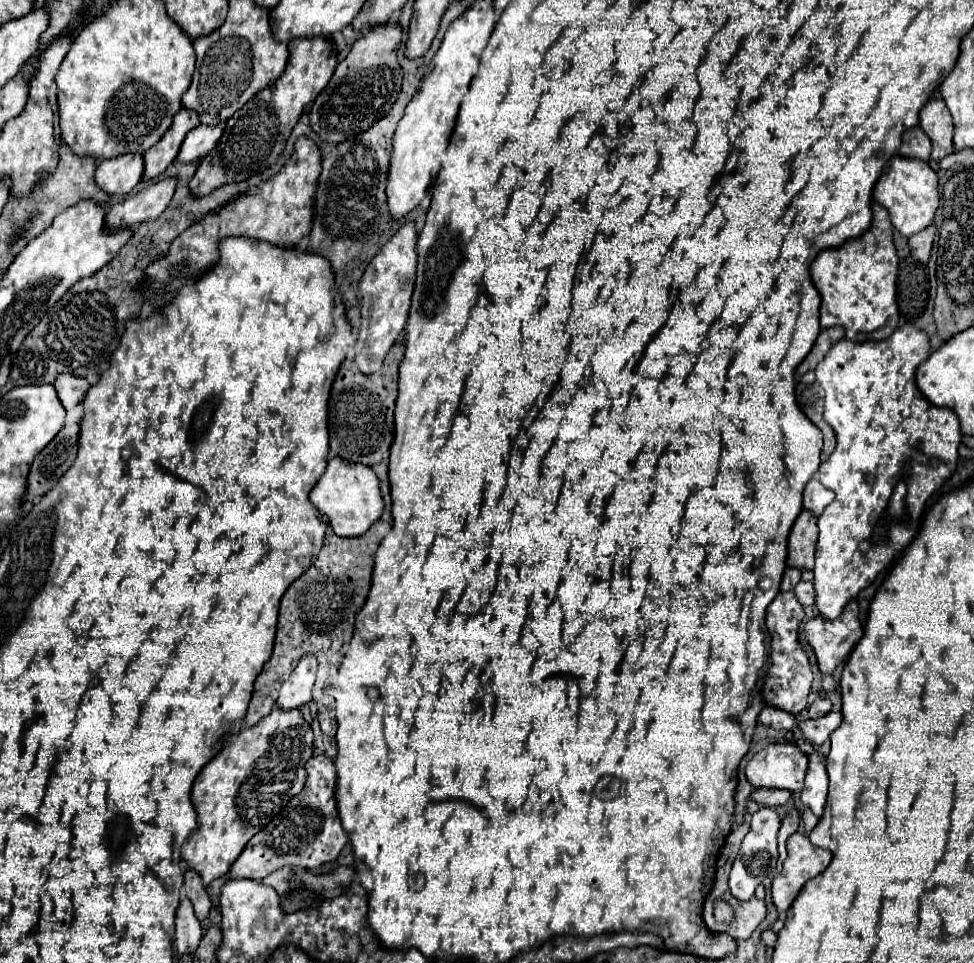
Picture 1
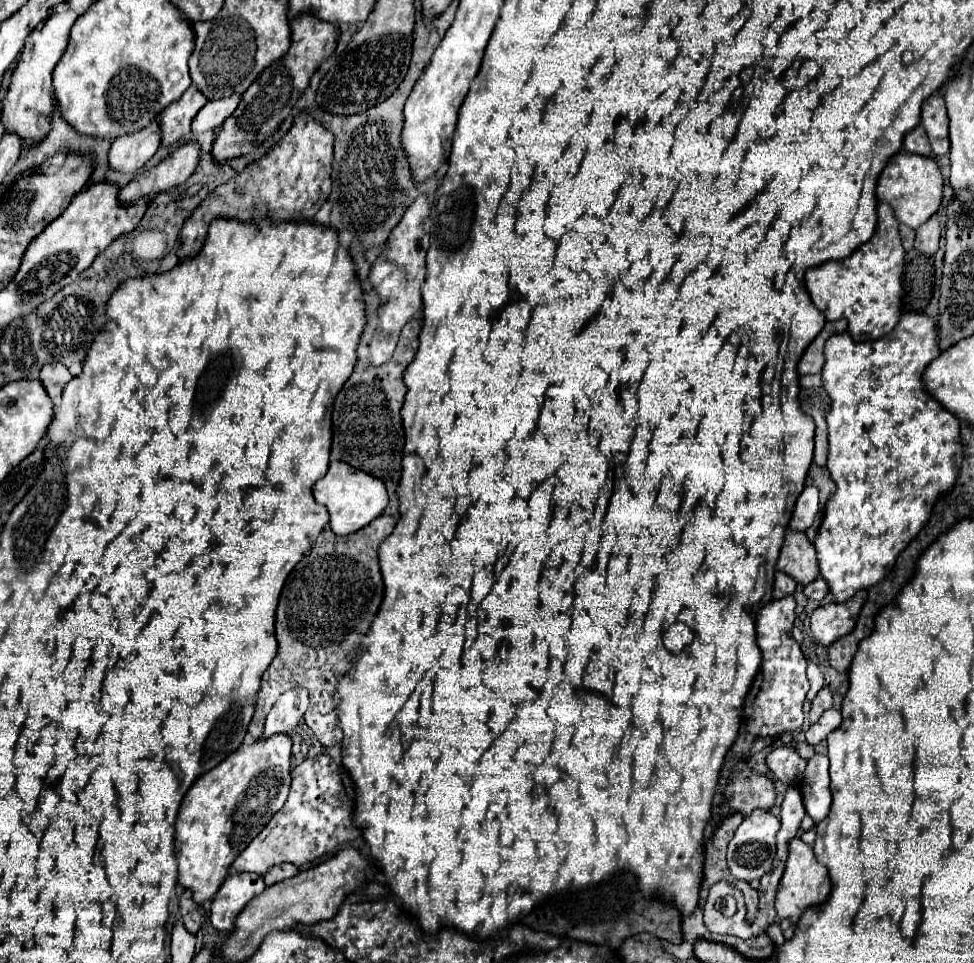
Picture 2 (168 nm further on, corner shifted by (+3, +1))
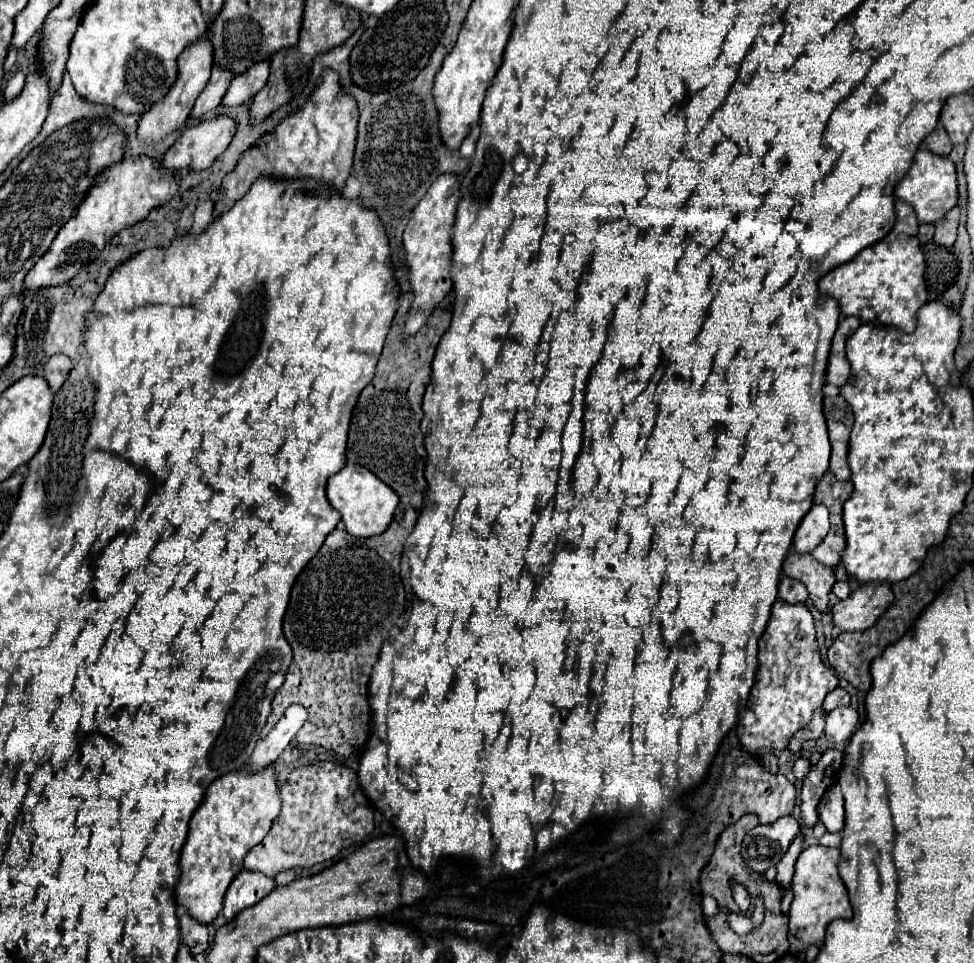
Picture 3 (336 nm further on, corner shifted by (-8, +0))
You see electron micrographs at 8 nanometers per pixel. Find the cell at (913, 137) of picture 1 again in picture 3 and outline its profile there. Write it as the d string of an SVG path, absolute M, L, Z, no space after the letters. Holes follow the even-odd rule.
M937 125L937 127L933 129L933 133L927 135L925 147L927 147L929 151L937 153L937 155L947 155L947 153L953 149L953 145L951 145L951 141L949 141L949 137L947 137L947 133L945 133L945 129L943 129L941 125Z

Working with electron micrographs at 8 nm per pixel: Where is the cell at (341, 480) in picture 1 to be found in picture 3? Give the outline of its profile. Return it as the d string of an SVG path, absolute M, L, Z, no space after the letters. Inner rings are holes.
M347 463L339 473L329 477L327 499L331 507L341 513L347 533L351 533L353 537L373 537L383 533L389 527L395 507L399 503L399 497L393 489L379 481L371 471L357 467L353 463Z

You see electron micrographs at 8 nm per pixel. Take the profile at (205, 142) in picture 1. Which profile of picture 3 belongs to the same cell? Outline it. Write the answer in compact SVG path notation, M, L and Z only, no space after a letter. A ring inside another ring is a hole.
M263 61L259 65L255 65L255 69L249 69L247 73L233 77L231 87L227 89L225 97L223 97L223 105L225 107L237 107L247 103L251 97L255 97L263 85L267 83L269 77L269 63Z

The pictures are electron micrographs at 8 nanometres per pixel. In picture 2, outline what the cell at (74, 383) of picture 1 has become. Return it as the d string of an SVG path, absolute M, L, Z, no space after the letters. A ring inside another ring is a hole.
M50 362L50 364L46 364L46 366L42 368L42 372L40 372L40 382L42 382L42 386L44 386L46 392L48 392L48 396L50 396L54 402L60 400L62 388L64 388L64 384L66 384L70 378L72 378L72 374L70 374L70 372L64 368L64 364L60 364L60 362Z

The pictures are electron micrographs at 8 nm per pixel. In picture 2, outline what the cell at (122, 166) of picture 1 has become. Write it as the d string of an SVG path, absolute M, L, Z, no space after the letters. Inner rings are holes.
M156 118L152 120L152 124L148 124L148 128L144 128L144 132L136 132L132 136L120 136L120 140L112 142L110 166L116 170L124 170L124 172L136 172L156 154L158 148L160 148L160 122Z

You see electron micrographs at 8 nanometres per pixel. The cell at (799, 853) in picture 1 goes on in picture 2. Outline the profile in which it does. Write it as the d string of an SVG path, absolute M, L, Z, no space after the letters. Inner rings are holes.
M800 838L790 840L790 854L786 860L786 870L784 870L784 876L780 880L778 896L776 896L778 918L788 918L790 924L796 926L804 910L808 910L810 906L818 906L818 904L828 900L830 890L832 890L832 884L830 884L828 870L816 860L812 846L804 844Z

